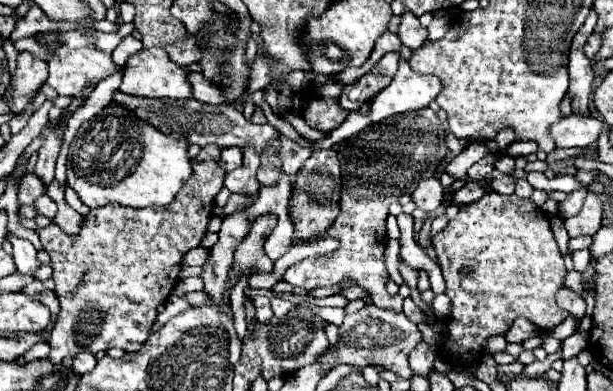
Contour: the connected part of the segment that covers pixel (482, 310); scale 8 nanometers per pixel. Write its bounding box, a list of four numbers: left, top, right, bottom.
[434,192,568,366]

